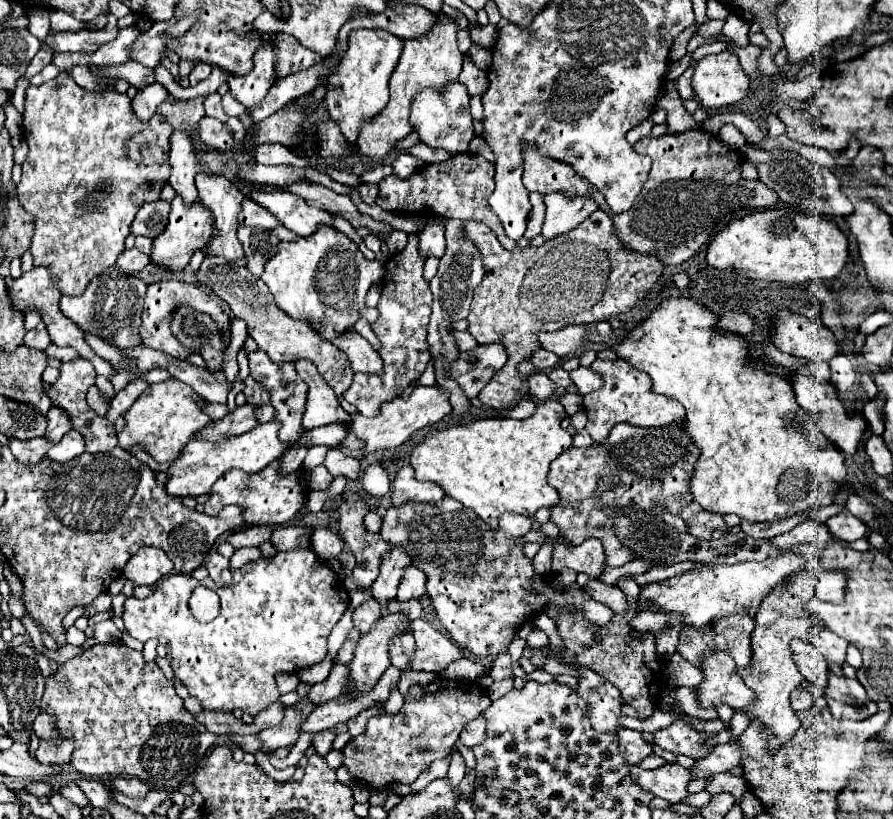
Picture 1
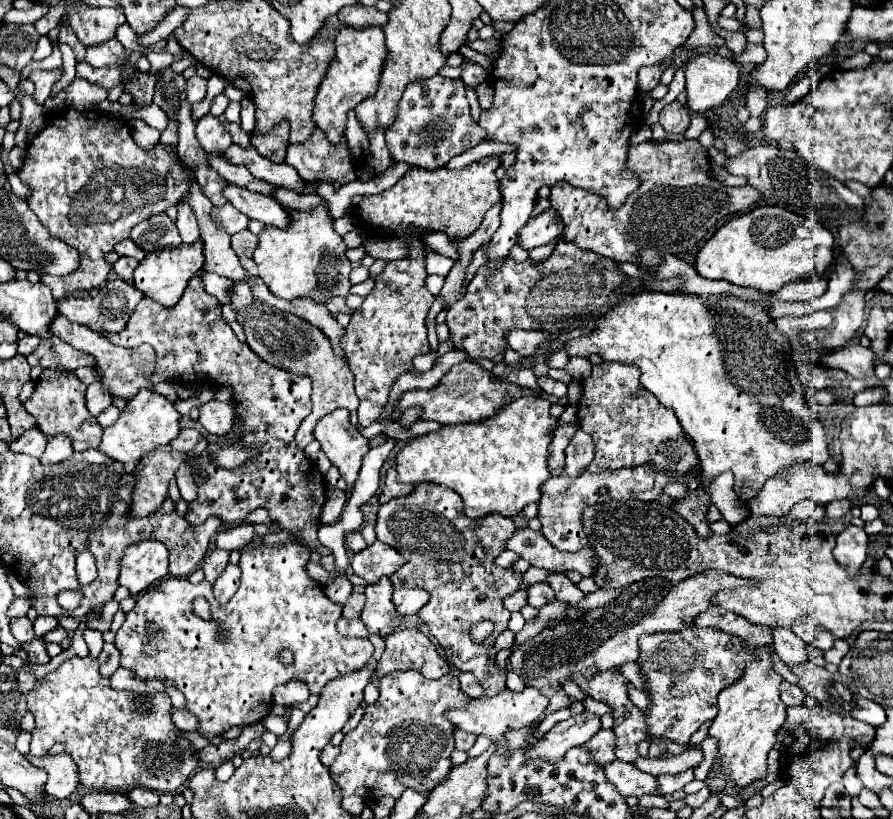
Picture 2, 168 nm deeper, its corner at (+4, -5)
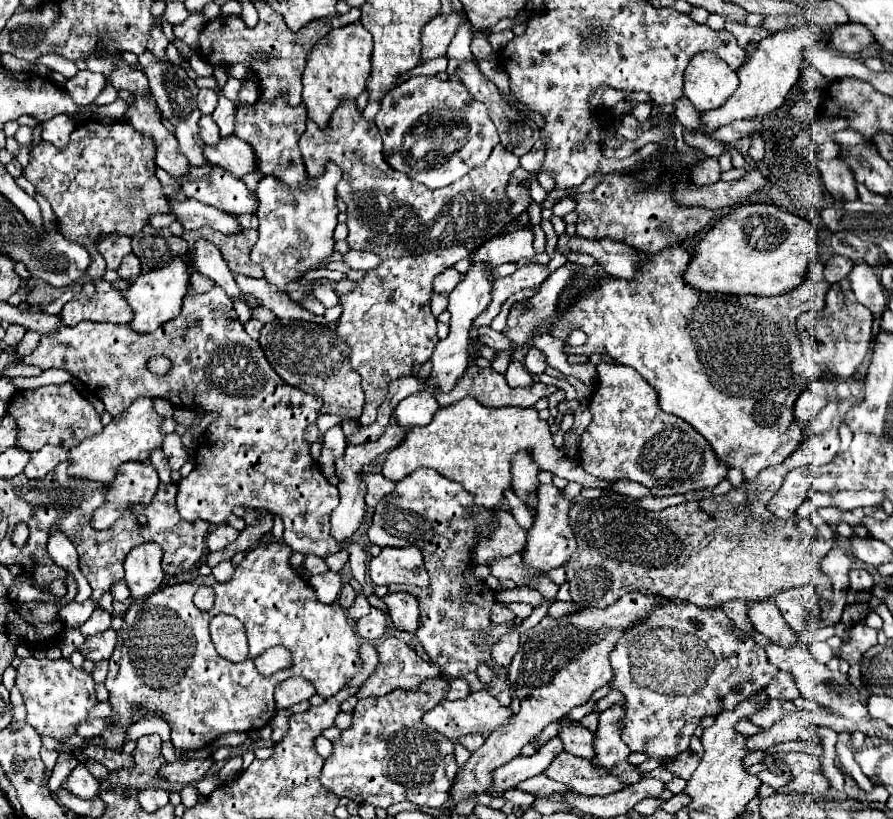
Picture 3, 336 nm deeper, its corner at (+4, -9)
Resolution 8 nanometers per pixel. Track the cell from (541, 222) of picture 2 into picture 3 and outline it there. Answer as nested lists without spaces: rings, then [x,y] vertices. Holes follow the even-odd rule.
[[[529,228],[509,232],[505,236],[497,236],[485,242],[471,262],[489,260],[493,266],[501,266],[505,262],[519,262],[521,258],[533,258],[537,252],[533,248],[533,232]]]

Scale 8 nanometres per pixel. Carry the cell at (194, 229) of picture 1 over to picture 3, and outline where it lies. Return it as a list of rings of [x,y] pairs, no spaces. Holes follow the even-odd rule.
[[[175,258],[173,262],[169,262],[165,268],[155,268],[155,270],[149,270],[145,274],[141,274],[129,290],[123,292],[125,300],[129,302],[129,306],[133,308],[135,312],[135,318],[131,322],[131,326],[137,330],[137,332],[153,332],[155,328],[159,328],[161,324],[165,324],[167,320],[173,320],[179,316],[181,312],[181,302],[183,302],[183,296],[187,294],[189,290],[189,278],[191,278],[191,272],[189,272],[189,264],[187,260],[183,258]]]

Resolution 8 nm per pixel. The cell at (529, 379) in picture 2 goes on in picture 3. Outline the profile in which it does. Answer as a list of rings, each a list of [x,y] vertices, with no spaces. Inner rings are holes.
[[[513,360],[505,372],[505,378],[507,378],[507,384],[511,388],[531,388],[533,384],[533,378],[531,374],[525,370],[525,366],[517,360]]]

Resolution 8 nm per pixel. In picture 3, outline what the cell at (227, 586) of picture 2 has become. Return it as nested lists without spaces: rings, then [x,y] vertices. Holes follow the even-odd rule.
[[[221,562],[221,564],[217,564],[217,566],[213,568],[213,576],[215,576],[215,580],[221,582],[221,584],[229,582],[229,578],[233,576],[233,572],[235,572],[235,566],[233,566],[231,562]]]

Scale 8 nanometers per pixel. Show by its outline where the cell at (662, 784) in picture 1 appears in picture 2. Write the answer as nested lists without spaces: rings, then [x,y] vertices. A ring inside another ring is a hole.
[[[613,760],[603,766],[605,776],[609,782],[615,786],[615,790],[623,796],[643,796],[643,794],[653,794],[657,788],[655,776],[637,770],[633,764]]]

